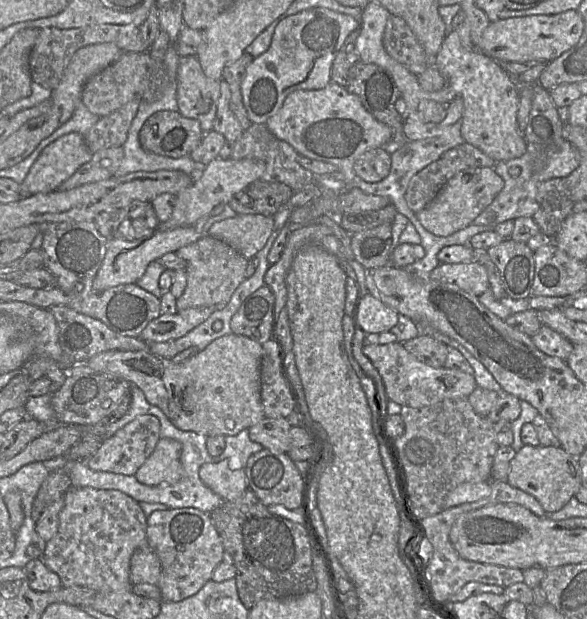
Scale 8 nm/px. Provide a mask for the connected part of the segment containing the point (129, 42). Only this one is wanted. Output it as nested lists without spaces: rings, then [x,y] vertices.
[[[94,24],[72,29],[42,28],[29,56],[32,81],[53,90],[59,84],[75,52],[82,47],[99,43],[113,43],[123,52],[146,52],[149,50],[135,24]]]

